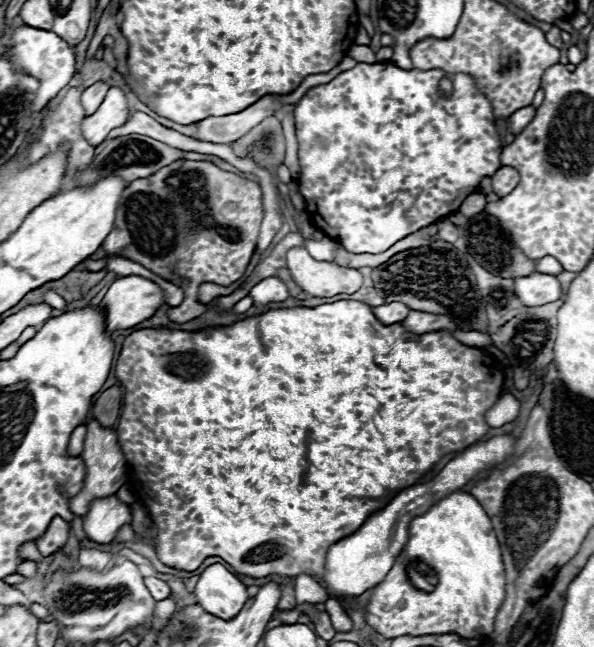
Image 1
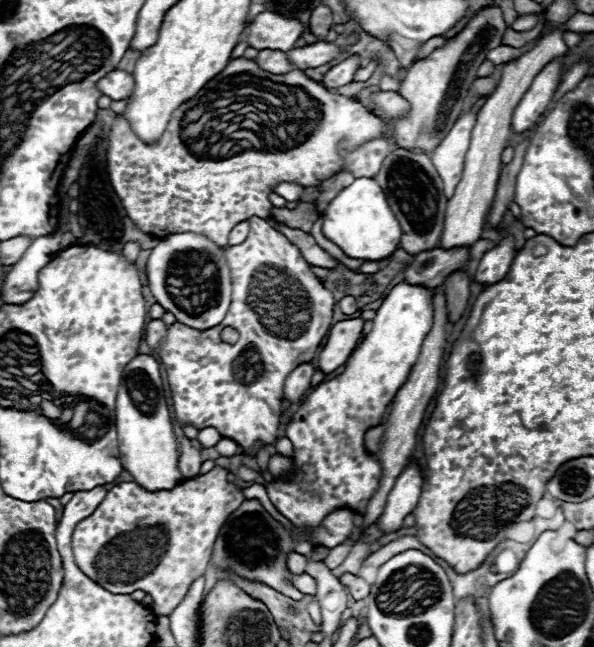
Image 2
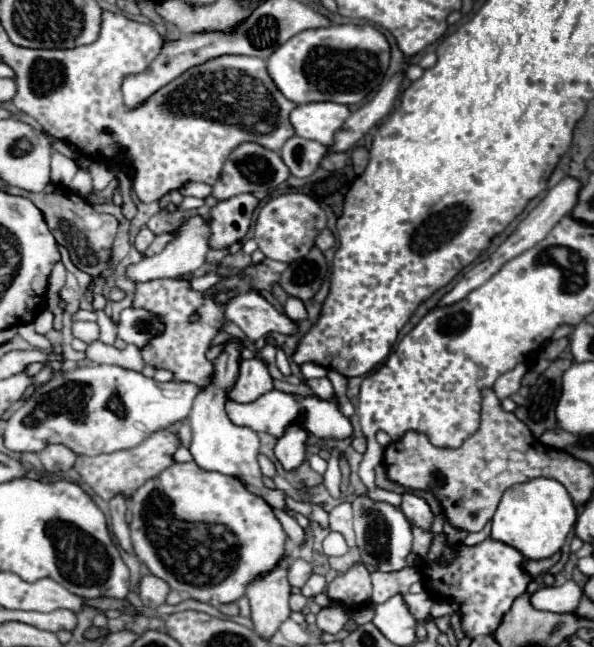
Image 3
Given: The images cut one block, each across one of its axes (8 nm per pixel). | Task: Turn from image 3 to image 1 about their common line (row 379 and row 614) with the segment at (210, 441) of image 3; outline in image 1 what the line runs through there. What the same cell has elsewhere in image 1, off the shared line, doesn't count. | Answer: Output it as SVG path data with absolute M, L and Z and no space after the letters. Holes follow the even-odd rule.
M222 564L208 566L194 590L198 604L222 620L234 618L248 600L246 586Z

